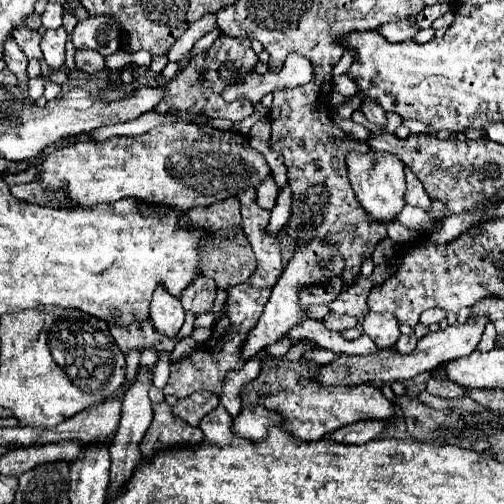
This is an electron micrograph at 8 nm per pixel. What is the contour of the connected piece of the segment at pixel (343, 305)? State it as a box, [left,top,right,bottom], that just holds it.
[327,277,373,317]

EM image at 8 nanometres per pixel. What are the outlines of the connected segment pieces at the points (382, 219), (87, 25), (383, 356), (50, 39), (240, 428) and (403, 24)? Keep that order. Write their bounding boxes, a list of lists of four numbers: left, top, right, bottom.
[[347,151,405,223],[73,17,119,57],[317,315,491,385],[41,27,67,71],[233,405,283,439],[377,21,421,41]]

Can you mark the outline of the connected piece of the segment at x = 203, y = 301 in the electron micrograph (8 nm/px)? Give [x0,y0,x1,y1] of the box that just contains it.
[181,275,215,319]

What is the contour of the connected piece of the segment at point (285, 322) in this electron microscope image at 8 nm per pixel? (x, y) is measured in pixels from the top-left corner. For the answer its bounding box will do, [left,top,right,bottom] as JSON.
[243,239,343,359]

